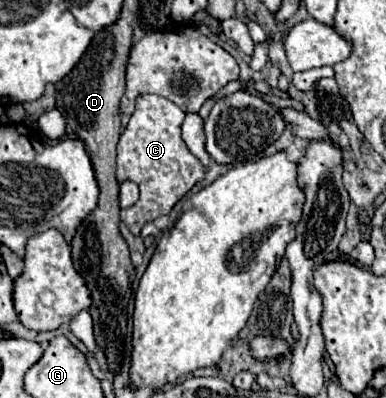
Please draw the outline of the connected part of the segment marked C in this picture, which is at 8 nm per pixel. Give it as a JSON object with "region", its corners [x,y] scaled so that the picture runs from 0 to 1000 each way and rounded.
{"region":[[[360,239],[355,269],[334,299],[334,314],[313,334],[303,359],[303,455],[345,455],[360,465],[360,505],[313,530],[313,555],[334,570],[345,590],[360,590],[376,560],[438,540],[448,515],[531,445],[531,420],[484,374],[469,349],[469,309],[479,284],[438,249],[417,239]]]}

